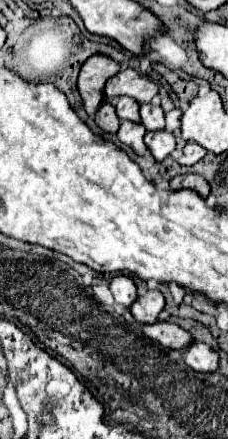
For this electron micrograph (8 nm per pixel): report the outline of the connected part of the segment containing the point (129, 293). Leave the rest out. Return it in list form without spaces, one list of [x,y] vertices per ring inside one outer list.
[[[129,275],[113,277],[111,283],[109,283],[109,289],[111,289],[115,301],[125,305],[125,307],[129,307],[137,299],[137,287],[135,287],[135,283]]]

